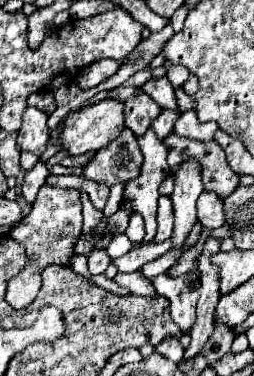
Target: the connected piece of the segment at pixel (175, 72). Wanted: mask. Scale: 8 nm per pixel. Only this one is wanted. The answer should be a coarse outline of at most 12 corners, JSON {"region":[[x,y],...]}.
{"region":[[173,65],[167,79],[181,87],[189,73],[181,65]]}

